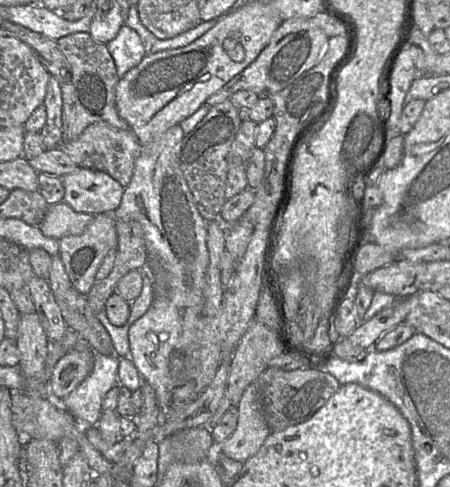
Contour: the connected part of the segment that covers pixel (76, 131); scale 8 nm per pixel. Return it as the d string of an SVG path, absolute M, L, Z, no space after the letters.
M76 32L57 40L72 74L77 109L74 114L75 127L68 133L74 140L91 124L106 122L121 130L128 130L128 123L120 117L115 102L116 86L119 81L114 60L106 44L95 41L89 32Z

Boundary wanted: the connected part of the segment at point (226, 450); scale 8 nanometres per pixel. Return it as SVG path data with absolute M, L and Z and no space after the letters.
M256 381L246 387L238 403L238 411L235 431L223 442L216 443L215 450L244 463L259 451L271 432L262 410Z

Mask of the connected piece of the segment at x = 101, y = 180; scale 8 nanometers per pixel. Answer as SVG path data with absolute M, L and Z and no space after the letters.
M79 167L61 178L65 189L63 202L76 212L113 212L121 204L124 187L105 172Z

